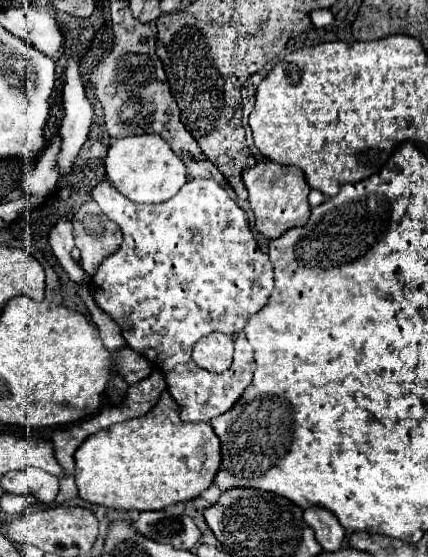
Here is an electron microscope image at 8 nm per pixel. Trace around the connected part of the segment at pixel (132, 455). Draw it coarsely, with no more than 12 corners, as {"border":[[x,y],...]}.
{"border":[[164,390],[88,436],[78,494],[164,510],[212,484],[220,440]]}

